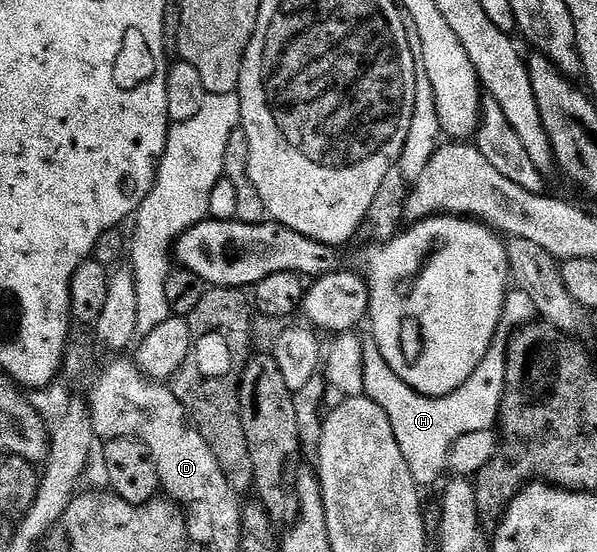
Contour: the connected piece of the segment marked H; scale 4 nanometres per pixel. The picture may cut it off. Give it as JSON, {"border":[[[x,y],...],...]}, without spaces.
{"border":[[[515,295],[512,303],[506,300],[498,332],[484,359],[456,391],[443,397],[426,397],[408,387],[408,383],[388,367],[376,342],[363,340],[365,396],[372,398],[388,417],[392,435],[396,435],[396,443],[400,443],[404,463],[408,463],[408,471],[412,471],[412,479],[418,486],[434,485],[438,476],[447,472],[452,443],[456,443],[460,435],[488,430],[497,424],[507,377],[507,359],[502,354],[504,333],[521,328],[534,314],[533,303],[524,303],[520,297],[516,301]]]}

